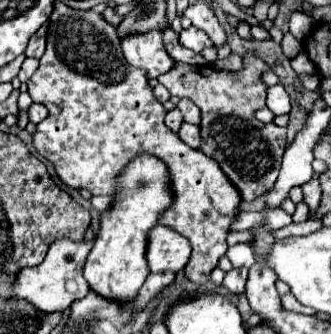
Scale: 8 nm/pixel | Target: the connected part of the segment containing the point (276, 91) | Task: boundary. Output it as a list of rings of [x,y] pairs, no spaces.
[[[282,85],[268,87],[268,99],[266,99],[266,105],[268,105],[268,109],[270,109],[274,115],[290,113],[290,97],[288,97],[288,93],[284,91]]]

